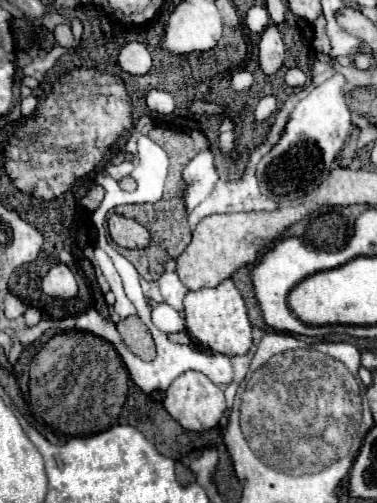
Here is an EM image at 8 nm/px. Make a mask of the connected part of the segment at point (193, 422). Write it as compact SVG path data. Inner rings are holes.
M184 372L182 376L178 376L170 388L166 390L166 398L164 398L164 408L166 412L178 420L186 430L192 432L204 432L210 430L218 424L218 420L222 418L224 410L226 410L226 398L220 386L212 384L212 380L208 380L204 374L200 372Z

